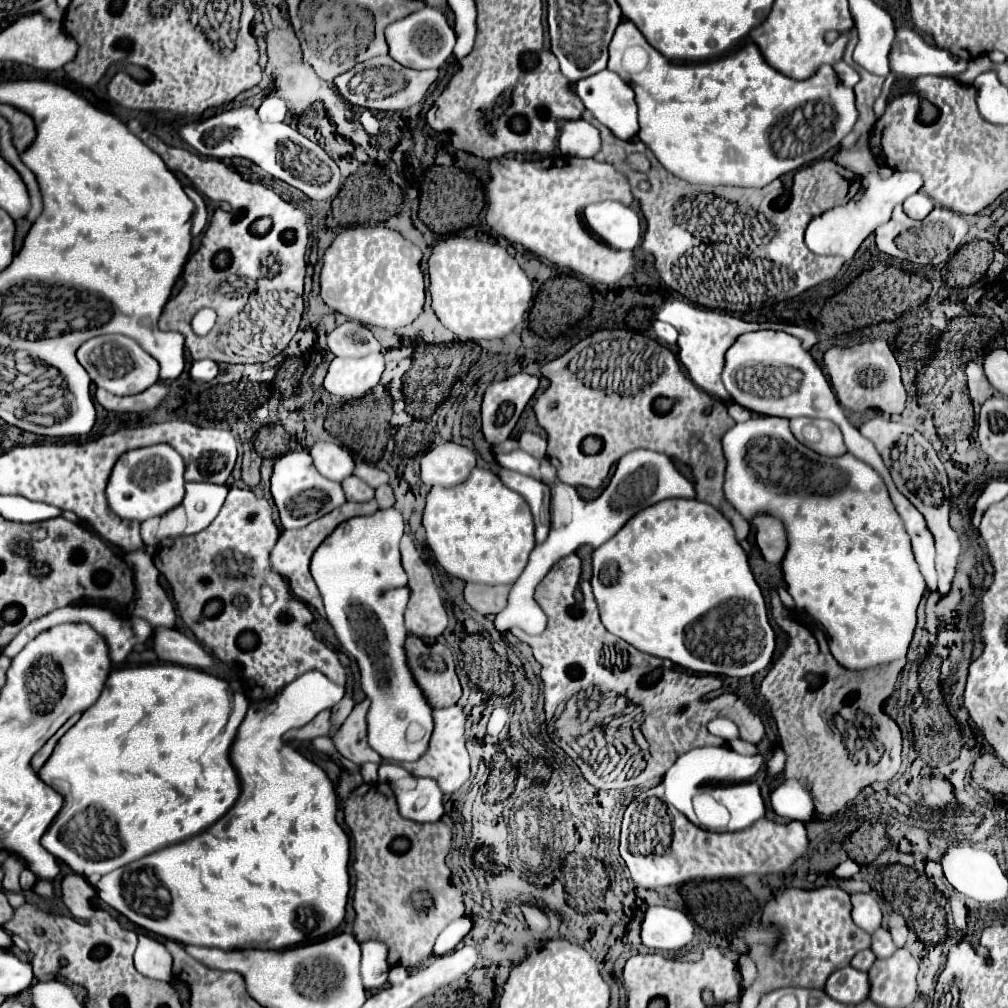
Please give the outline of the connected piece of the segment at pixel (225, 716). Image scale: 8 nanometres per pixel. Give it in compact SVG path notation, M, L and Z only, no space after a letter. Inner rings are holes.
M154 663L112 671L98 701L82 713L72 729L66 731L50 759L38 771L44 783L64 795L64 807L42 837L42 845L76 873L88 877L92 873L106 875L146 857L148 853L202 833L216 823L216 819L224 817L240 797L240 779L230 761L230 747L246 713L248 699L242 693L232 691L228 681L208 675L204 670L173 663ZM92 805L108 809L108 815L116 815L120 841L124 845L122 855L104 861L90 861L80 857L60 839L60 831L74 819L74 815Z

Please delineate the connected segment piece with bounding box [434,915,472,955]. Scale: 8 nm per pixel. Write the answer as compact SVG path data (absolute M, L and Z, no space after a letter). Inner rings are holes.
M468 915L454 919L454 921L438 935L436 945L434 945L434 953L436 953L436 955L444 955L444 953L456 949L458 943L468 935L470 929L472 929L472 919L470 919Z

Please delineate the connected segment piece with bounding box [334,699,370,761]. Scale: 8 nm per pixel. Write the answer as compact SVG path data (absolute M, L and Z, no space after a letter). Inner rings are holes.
M368 699L358 703L350 717L344 721L342 729L336 733L334 743L340 755L348 761L352 761L352 755L362 751L362 729L366 729L366 711L368 711Z

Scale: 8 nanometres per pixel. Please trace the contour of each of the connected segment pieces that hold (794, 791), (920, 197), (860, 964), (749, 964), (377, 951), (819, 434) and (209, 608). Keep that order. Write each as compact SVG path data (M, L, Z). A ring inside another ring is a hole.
M794 785L794 787L776 787L770 793L772 809L780 817L798 819L798 821L812 821L816 817L814 797L806 791L806 801L802 803L802 797L798 795L798 789L800 789L798 785Z
M922 191L910 195L906 201L904 201L904 213L912 219L924 219L930 211L934 209L934 203L928 195L924 195Z
M866 949L866 951L860 951L860 953L856 953L856 957L852 959L852 967L860 969L860 971L868 971L868 969L872 967L872 963L874 963L874 961L876 961L874 953L872 953L870 949Z
M741 955L738 961L739 972L742 978L740 985L740 994L745 993L745 986L751 986L757 976L757 966L754 961L750 961L748 955Z
M368 941L361 946L360 975L362 985L368 991L382 989L388 977L388 965L386 965L386 945L381 941Z
M798 417L798 419L790 419L790 429L802 445L808 445L808 449L812 449L824 457L826 455L840 457L846 453L842 433L832 421Z
M230 489L222 511L218 517L198 535L190 537L176 537L160 543L156 567L166 577L172 587L173 601L177 615L192 629L196 639L222 663L238 663L242 667L240 677L244 683L244 691L252 699L268 699L272 693L280 693L288 683L296 677L306 673L308 669L320 669L332 683L344 685L346 673L340 665L336 653L320 643L314 633L310 631L312 613L306 603L298 601L288 583L280 573L272 571L270 567L270 549L276 545L280 537L280 529L272 519L272 507L266 499L256 499L252 493L240 493L250 489ZM266 585L274 589L276 601L266 607L262 605L260 589Z

